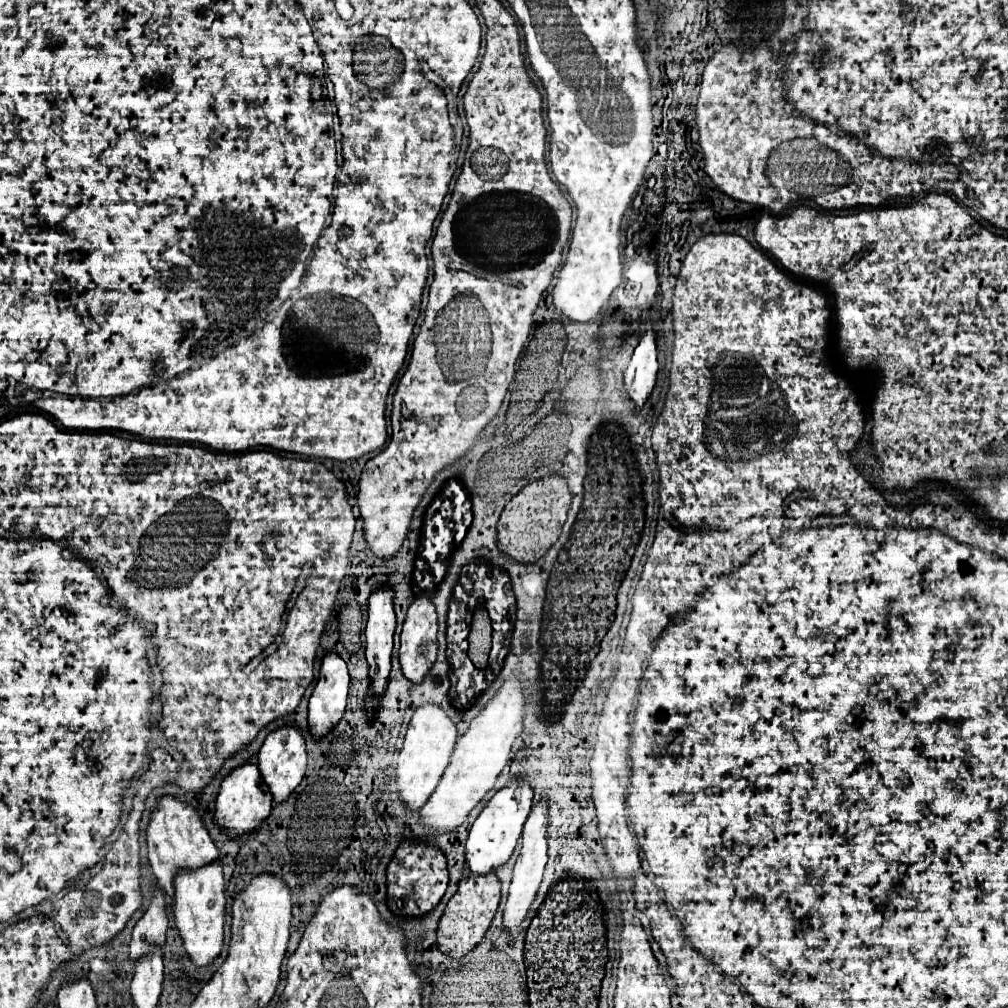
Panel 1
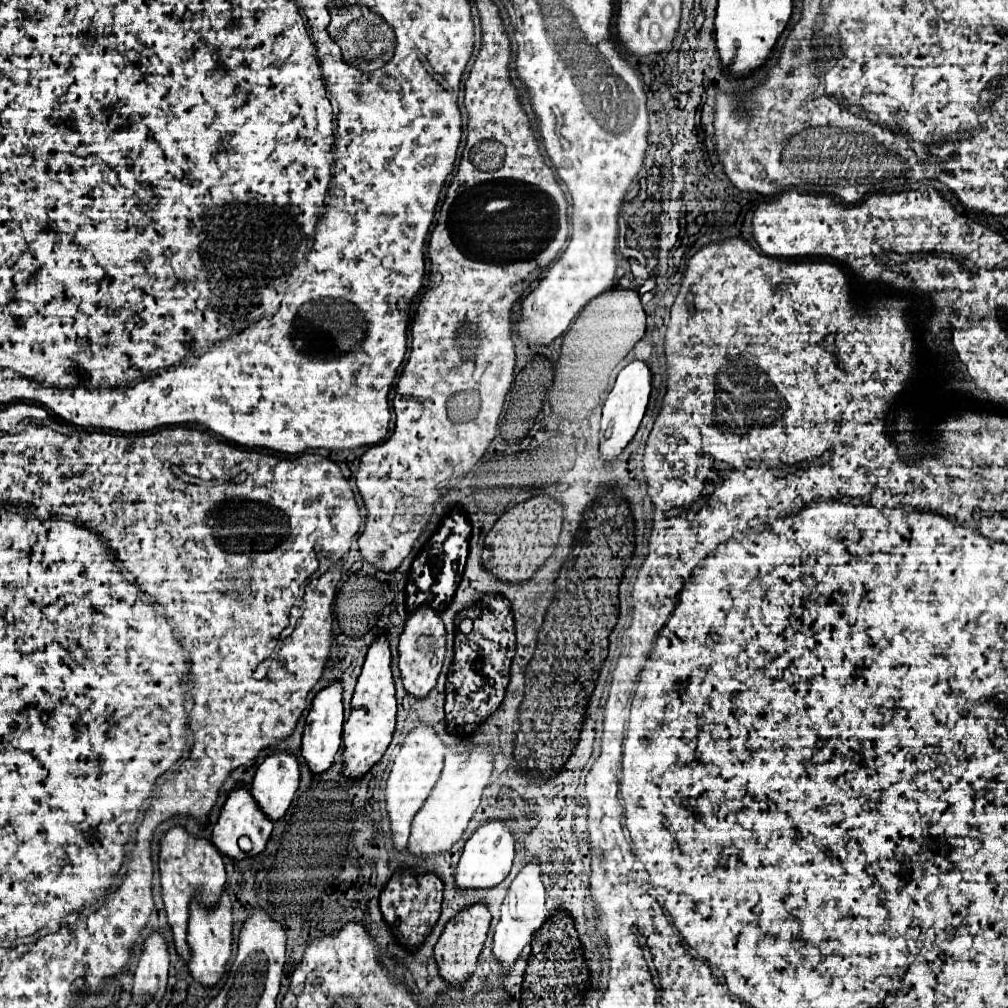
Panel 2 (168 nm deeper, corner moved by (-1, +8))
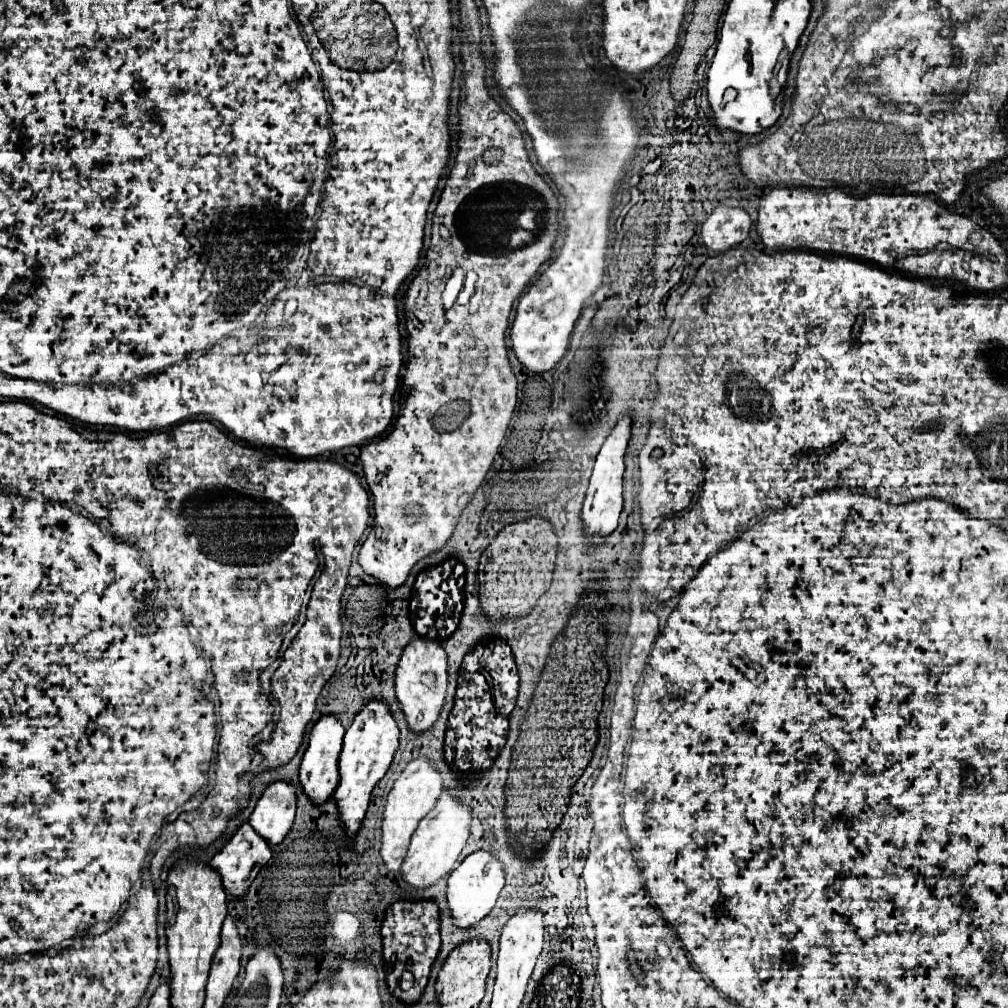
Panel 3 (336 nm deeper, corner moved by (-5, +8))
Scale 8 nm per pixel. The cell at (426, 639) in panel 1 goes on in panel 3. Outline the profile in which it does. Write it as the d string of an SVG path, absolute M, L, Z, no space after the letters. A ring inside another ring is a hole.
M416 638L414 642L410 642L396 670L396 698L400 702L400 710L406 716L406 724L412 732L422 734L434 726L444 704L446 686L448 686L448 672L446 672L444 648L426 638Z

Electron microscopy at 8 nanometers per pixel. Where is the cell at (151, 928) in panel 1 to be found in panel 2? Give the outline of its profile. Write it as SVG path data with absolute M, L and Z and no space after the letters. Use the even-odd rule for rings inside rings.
M154 930L142 944L138 964L134 970L132 998L162 1000L168 980L168 948L162 932Z

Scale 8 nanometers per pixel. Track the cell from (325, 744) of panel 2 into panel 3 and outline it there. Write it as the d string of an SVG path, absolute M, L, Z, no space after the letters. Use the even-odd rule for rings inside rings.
M328 714L328 716L322 716L314 728L312 728L312 734L310 734L310 744L308 744L308 750L302 758L302 764L300 764L300 784L302 784L302 792L310 798L312 804L320 806L324 802L330 800L330 796L334 794L336 786L340 784L340 772L338 772L338 756L340 756L340 750L342 750L342 738L344 738L344 726L336 720L336 716Z

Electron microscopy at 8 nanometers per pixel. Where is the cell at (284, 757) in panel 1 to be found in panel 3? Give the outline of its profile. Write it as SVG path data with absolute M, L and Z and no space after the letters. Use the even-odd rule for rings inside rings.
M274 782L264 790L262 798L258 800L250 816L250 826L256 830L256 834L266 838L270 846L276 846L290 832L294 812L296 812L294 786L286 782Z

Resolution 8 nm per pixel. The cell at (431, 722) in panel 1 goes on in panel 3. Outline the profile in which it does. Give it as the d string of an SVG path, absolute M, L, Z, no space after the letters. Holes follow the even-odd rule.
M416 758L410 764L406 764L402 776L396 780L394 788L390 790L386 798L386 810L384 810L384 820L382 820L380 856L390 872L400 870L406 850L408 850L410 836L414 834L418 822L436 806L440 794L442 794L442 776L426 758Z

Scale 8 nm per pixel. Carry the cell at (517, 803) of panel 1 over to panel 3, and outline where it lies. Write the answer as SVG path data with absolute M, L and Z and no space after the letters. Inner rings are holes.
M478 850L470 854L448 878L448 906L456 928L472 928L476 926L484 916L490 914L490 910L496 904L496 898L504 886L504 870L502 864L484 850Z

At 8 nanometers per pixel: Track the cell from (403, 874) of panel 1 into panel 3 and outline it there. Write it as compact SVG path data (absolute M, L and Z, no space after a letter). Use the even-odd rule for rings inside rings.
M400 900L392 904L386 912L386 918L382 922L382 944L384 944L384 972L386 972L386 984L390 988L390 994L398 998L402 1004L416 1004L428 984L430 978L430 968L432 962L438 956L440 950L440 914L438 906L432 900L418 900L418 902L408 902ZM404 972L410 972L414 982L408 990L400 988L400 978Z

